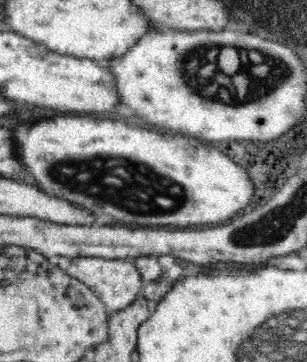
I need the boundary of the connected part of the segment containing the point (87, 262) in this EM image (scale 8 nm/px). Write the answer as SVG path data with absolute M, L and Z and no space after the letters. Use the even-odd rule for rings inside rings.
M93 257L72 258L66 270L68 275L86 284L105 305L109 313L128 307L141 294L145 284L132 258L104 259Z

